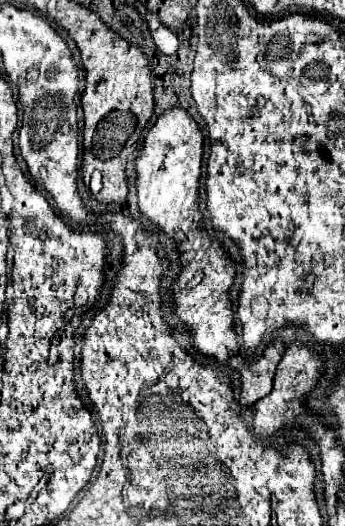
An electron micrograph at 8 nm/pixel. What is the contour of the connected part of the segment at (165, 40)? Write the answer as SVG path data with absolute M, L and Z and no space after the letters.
M160 26L156 32L152 32L152 40L154 40L156 50L160 54L174 54L178 50L178 38L176 38L176 34L170 32L164 26Z

